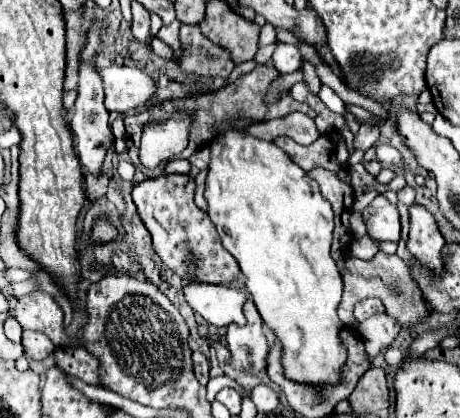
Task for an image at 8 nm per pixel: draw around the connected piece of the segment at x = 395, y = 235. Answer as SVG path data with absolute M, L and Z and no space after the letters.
M377 196L363 210L363 222L367 226L367 234L375 240L399 242L399 238L401 238L399 210L385 196Z

